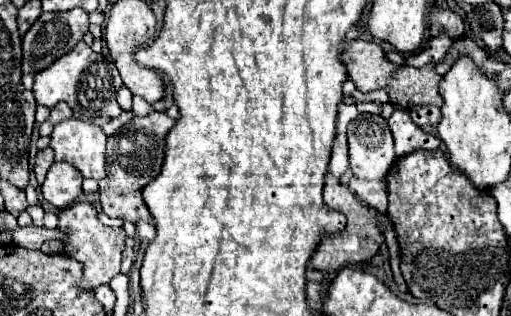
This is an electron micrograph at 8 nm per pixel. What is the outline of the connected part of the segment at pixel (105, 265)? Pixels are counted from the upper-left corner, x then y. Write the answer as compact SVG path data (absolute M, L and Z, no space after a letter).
M88 200L72 202L70 206L58 210L58 230L64 230L66 240L64 246L70 248L70 252L64 252L64 256L78 260L82 268L82 278L88 282L90 290L96 290L102 284L108 284L114 276L120 274L120 262L122 262L122 250L124 250L124 238L126 232L122 228L110 228L104 226L98 220L98 210Z

